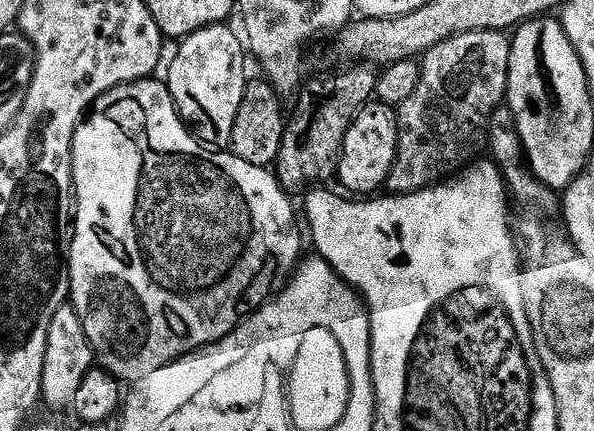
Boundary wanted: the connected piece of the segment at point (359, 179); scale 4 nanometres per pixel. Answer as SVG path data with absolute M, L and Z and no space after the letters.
M374 99L350 122L342 152L336 158L336 177L350 195L374 195L385 186L398 150L398 115L393 105Z

